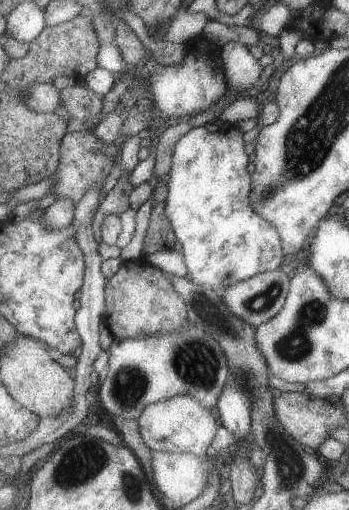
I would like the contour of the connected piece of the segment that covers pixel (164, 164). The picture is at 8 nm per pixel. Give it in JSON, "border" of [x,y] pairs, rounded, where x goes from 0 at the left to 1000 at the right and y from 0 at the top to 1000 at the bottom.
{"border":[[[530,229],[510,239],[484,243],[447,280],[447,316],[436,337],[436,355],[458,355],[473,343],[487,343],[496,325],[496,304],[504,282],[550,253],[550,241]]]}

